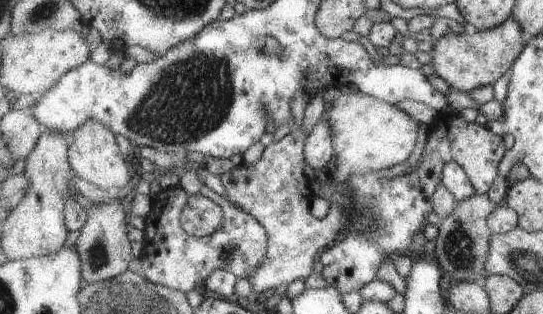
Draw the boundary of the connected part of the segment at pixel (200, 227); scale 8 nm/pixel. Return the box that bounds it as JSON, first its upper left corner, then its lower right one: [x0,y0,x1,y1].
[181,192,224,238]

